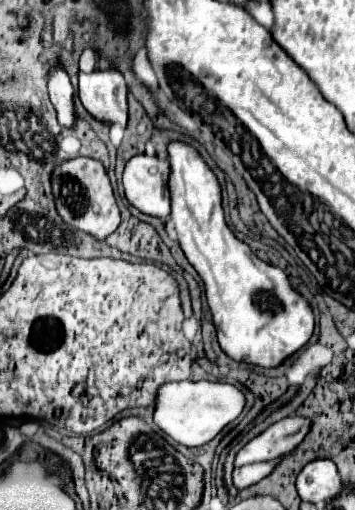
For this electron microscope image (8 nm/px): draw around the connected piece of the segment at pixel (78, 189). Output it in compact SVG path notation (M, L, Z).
M78 157L62 163L52 173L52 191L60 217L78 231L86 231L96 239L106 239L120 225L120 209L104 165L96 159Z

